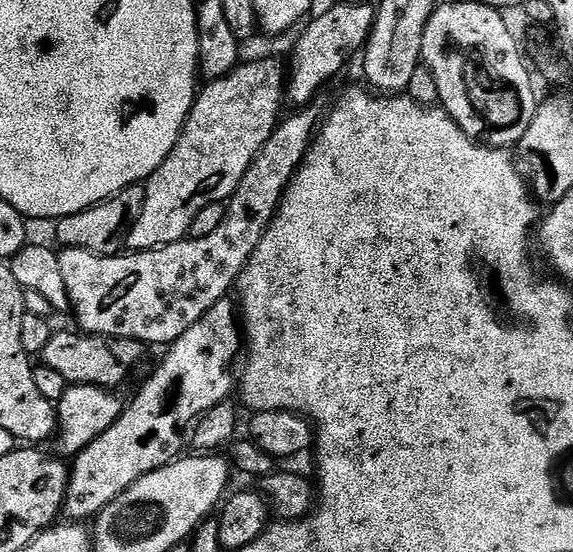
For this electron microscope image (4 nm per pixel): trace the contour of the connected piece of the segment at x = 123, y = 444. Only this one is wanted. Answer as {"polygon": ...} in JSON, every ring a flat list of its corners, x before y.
{"polygon":[[231,298,219,299,212,308,182,337,178,337,167,348,168,356,156,367,156,372,140,387,140,392,131,400,127,400,125,409,102,433,102,437,94,437,86,449,82,449,71,460,70,474,68,477,68,492,64,498,63,518,68,521,92,521,100,511,106,509,116,497,130,489,146,473,162,469,168,463,181,458,186,451,186,440,197,419,201,419,214,405,225,402,228,395,234,391,234,375,232,379,232,362,236,354,242,351,242,323,238,318,238,307]]}

